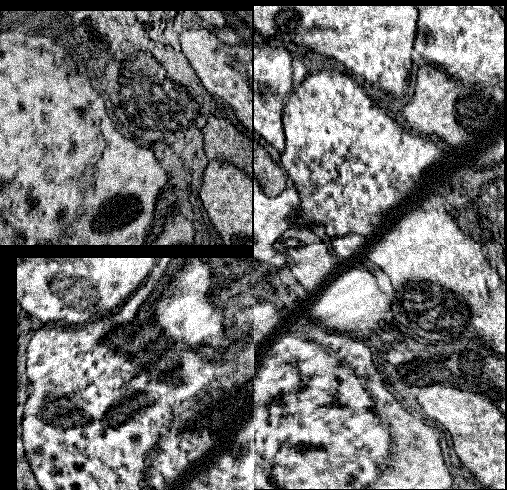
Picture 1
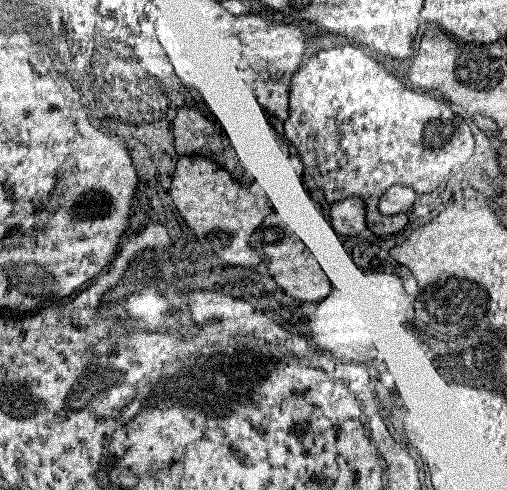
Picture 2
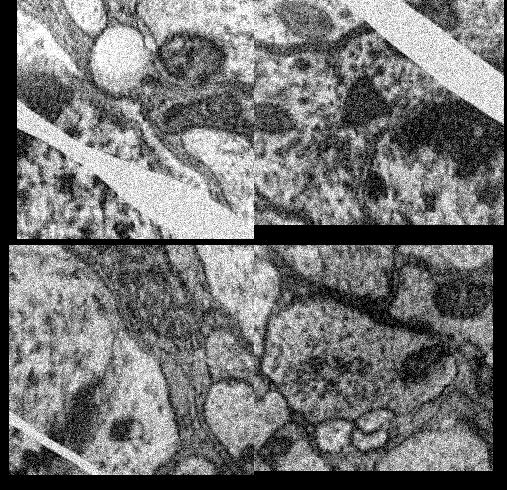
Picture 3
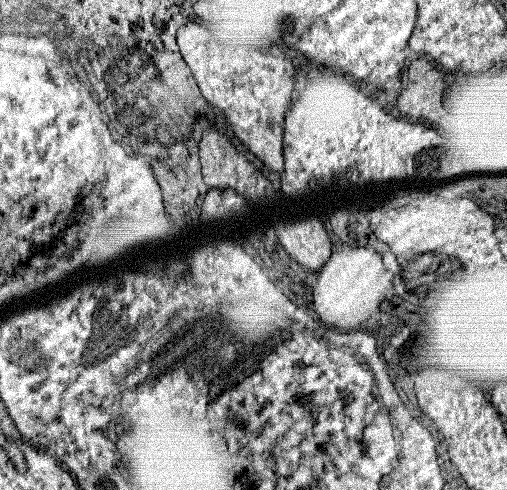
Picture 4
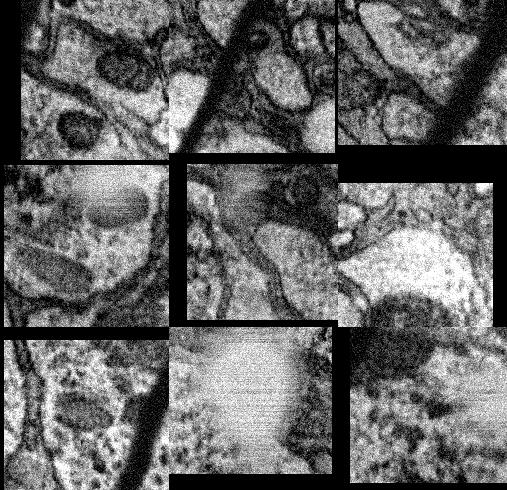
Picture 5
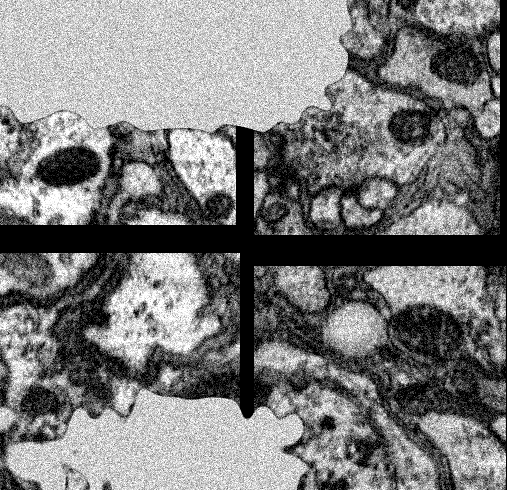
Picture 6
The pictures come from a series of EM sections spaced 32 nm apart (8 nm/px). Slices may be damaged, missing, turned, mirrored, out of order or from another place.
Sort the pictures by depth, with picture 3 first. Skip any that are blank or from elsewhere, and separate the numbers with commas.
3, 4, 2, 1, 5, 6

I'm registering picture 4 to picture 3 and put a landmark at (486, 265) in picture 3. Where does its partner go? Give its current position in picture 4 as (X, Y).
(494, 67)

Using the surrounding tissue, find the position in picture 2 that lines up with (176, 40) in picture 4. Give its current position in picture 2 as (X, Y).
(156, 28)

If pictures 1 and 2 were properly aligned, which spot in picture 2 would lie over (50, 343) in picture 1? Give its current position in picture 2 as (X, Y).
(0, 327)

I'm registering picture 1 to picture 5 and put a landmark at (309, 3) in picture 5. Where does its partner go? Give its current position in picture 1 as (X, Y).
(353, 222)

